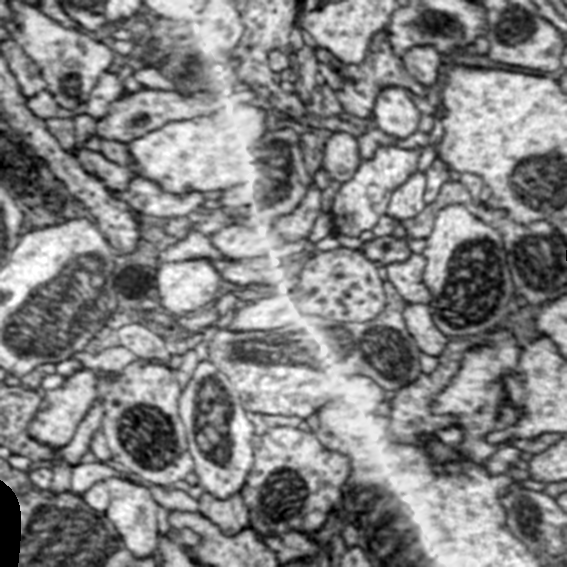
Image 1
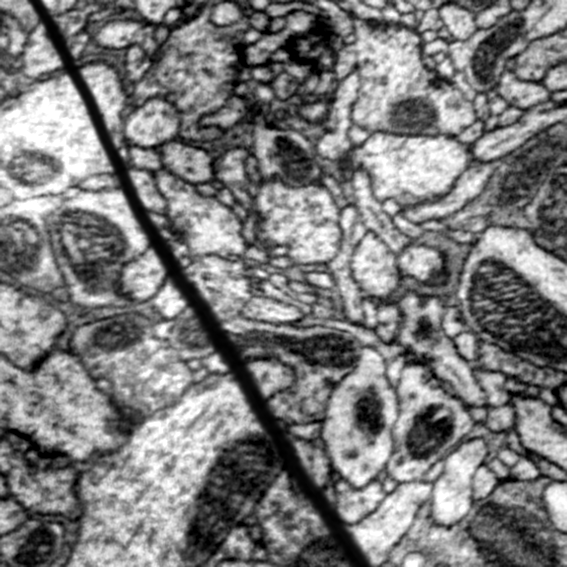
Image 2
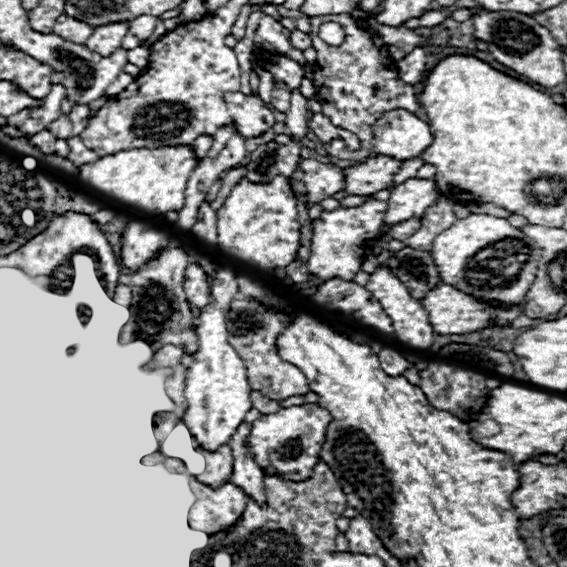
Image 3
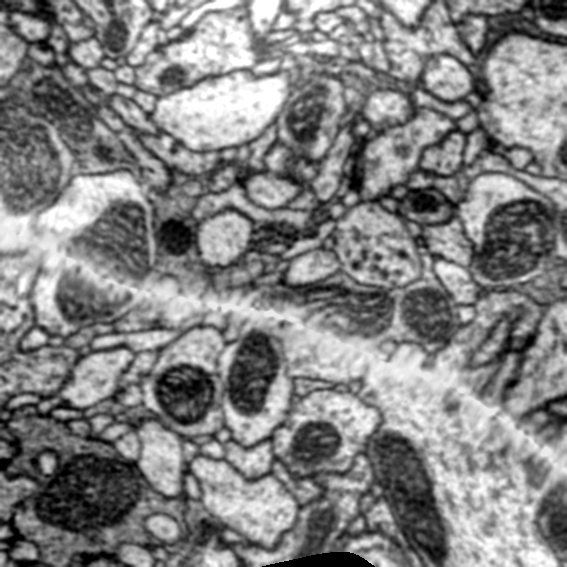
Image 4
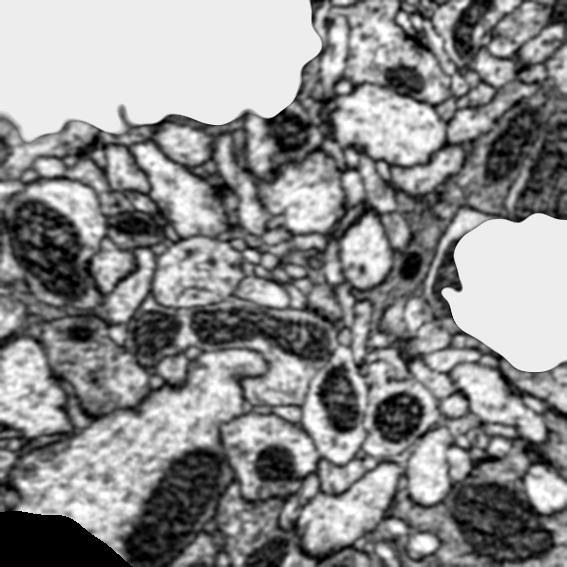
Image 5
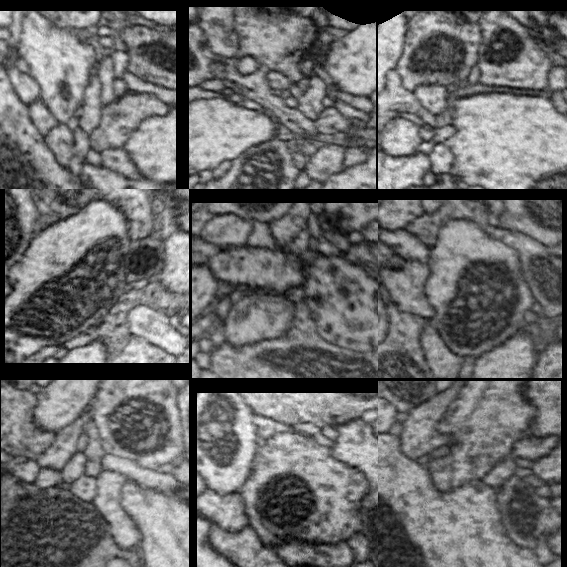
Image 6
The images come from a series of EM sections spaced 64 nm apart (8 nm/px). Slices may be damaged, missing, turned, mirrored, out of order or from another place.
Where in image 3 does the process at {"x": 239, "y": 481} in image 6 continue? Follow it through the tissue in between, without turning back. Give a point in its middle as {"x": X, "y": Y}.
{"x": 219, "y": 398}

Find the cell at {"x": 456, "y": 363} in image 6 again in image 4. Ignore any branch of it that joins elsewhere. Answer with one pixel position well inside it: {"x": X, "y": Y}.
{"x": 458, "y": 279}

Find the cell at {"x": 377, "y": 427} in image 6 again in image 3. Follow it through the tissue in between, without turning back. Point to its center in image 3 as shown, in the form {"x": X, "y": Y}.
{"x": 391, "y": 362}

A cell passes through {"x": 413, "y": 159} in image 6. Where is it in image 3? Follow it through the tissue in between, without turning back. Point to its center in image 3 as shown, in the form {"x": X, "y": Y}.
{"x": 341, "y": 237}

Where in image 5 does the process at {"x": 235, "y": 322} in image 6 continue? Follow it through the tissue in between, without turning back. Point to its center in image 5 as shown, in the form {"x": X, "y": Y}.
{"x": 256, "y": 290}

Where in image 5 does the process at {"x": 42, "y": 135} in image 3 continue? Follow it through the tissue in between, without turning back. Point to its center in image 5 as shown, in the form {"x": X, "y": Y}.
{"x": 483, "y": 94}

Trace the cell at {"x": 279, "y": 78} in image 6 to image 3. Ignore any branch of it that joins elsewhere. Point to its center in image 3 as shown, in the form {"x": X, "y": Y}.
{"x": 281, "y": 98}

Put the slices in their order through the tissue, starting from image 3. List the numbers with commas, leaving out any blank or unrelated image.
3, 2, 5, 4, 1, 6

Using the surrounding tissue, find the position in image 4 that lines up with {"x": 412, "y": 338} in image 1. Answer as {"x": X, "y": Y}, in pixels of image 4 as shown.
{"x": 451, "y": 296}

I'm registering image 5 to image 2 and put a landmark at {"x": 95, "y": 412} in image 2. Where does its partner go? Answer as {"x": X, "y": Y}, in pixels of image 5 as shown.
{"x": 54, "y": 404}

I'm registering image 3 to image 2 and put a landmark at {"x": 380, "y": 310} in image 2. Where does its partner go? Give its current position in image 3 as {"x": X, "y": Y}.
{"x": 201, "y": 278}

